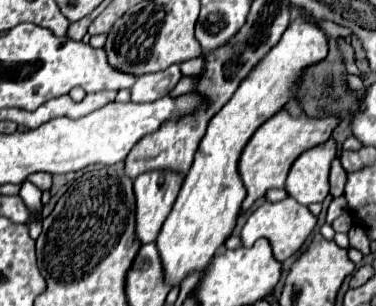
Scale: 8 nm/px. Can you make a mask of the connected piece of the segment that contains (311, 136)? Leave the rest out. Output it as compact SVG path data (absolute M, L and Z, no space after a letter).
M281 109L267 123L263 123L255 131L255 135L251 137L251 141L247 143L247 147L245 147L245 151L243 151L241 159L239 159L239 175L241 175L241 179L245 183L245 189L247 189L247 197L243 201L243 211L249 209L269 189L283 187L293 161L301 153L305 153L307 149L317 147L317 145L323 145L331 137L333 129L339 123L341 123L341 117L339 115L331 115L329 111L327 111L325 117L311 119L307 115L293 117L287 109Z

